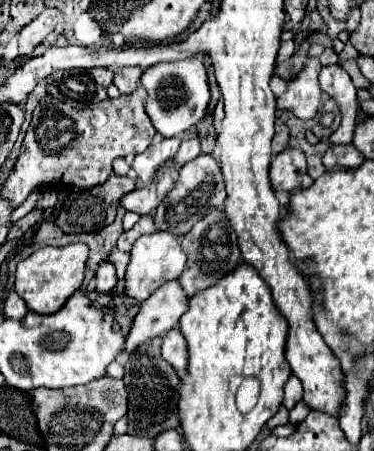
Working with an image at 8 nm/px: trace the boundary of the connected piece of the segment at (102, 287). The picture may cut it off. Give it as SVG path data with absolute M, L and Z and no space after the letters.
M105 261L99 265L97 269L97 287L95 291L99 293L107 293L107 291L113 291L113 287L117 285L117 273L115 273L115 265Z

